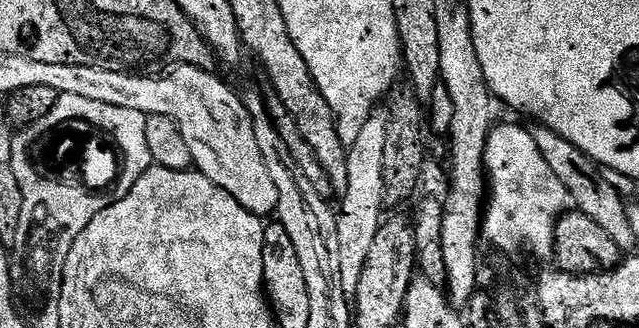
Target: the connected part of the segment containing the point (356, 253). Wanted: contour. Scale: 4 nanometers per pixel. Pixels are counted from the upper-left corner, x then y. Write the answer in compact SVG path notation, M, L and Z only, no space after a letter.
M376 111L361 127L357 140L347 146L347 170L349 179L345 191L337 201L337 244L339 249L339 269L341 270L341 287L349 295L357 291L357 283L361 280L361 270L365 268L365 259L369 259L369 251L373 247L373 239L377 239L377 231L385 214L385 181L381 175L381 162L385 151L385 123L387 114Z

